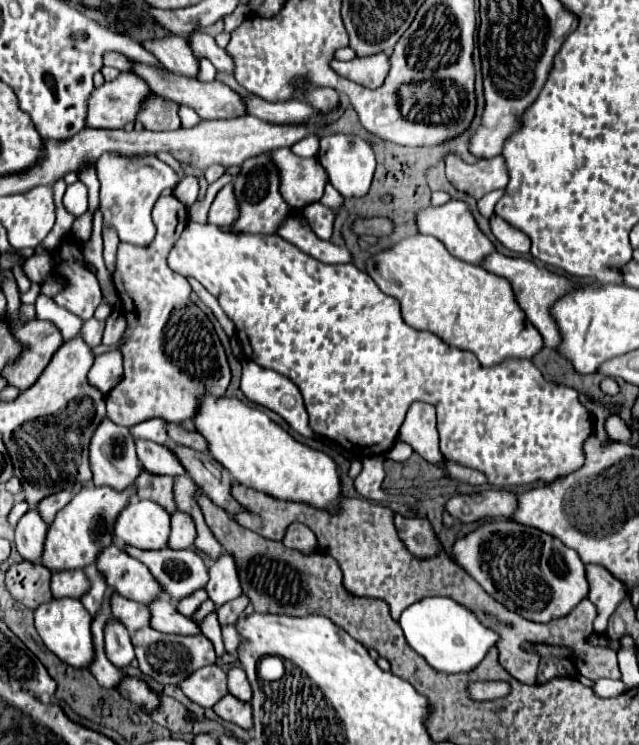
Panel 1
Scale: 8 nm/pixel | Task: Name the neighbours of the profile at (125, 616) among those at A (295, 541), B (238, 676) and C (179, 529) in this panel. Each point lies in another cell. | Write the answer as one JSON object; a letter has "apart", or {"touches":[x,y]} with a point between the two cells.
{"A":"apart","B":"apart","C":"apart"}

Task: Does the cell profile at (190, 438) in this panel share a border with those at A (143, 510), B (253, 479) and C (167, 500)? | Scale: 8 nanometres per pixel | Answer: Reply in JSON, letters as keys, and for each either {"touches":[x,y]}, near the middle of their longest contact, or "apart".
{"A":"apart","B":{"touches":[202,438]},"C":"apart"}

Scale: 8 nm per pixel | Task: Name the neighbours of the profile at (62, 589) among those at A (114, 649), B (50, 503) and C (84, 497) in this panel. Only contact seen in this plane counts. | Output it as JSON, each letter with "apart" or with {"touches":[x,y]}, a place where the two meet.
{"A":"apart","B":"apart","C":{"touches":[67,570]}}

